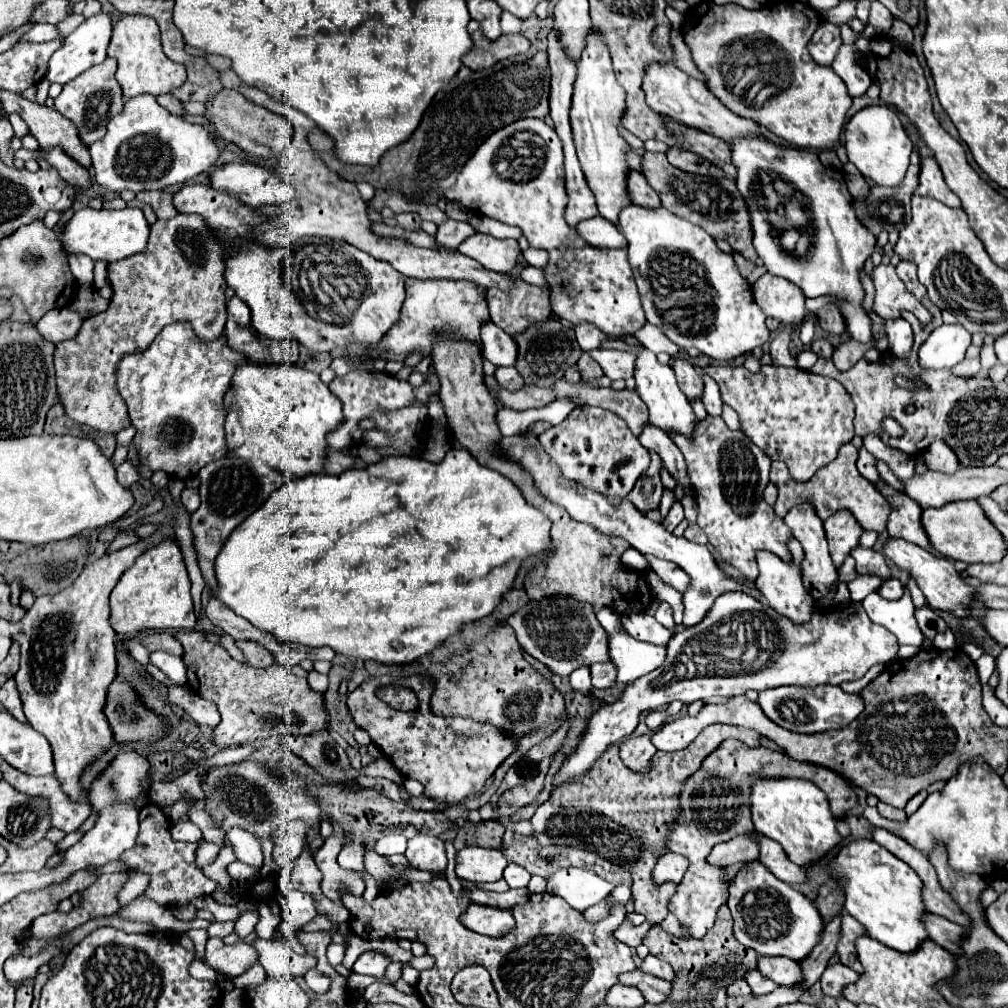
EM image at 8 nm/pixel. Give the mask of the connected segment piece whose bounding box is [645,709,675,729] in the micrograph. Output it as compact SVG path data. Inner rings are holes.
M669 709L667 711L653 711L653 713L649 713L647 717L645 717L645 723L649 725L649 729L657 729L657 727L661 727L665 721L667 721L667 717L669 715L675 715L675 713L671 713Z

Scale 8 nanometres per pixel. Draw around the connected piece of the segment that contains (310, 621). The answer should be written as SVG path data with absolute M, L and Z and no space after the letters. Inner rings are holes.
M451 449L441 463L429 463L415 457L385 457L381 463L367 469L349 469L341 475L305 475L291 479L277 489L261 509L251 513L223 543L215 559L217 599L235 615L247 619L253 627L275 635L279 641L301 643L307 647L331 647L335 653L355 659L375 659L381 663L411 663L417 657L433 651L449 635L455 635L463 625L489 615L501 601L501 595L511 589L517 569L525 557L549 549L549 519L529 507L517 485L511 485L501 473L481 467L465 449Z

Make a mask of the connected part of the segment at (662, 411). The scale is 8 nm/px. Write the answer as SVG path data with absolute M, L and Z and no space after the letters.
M641 347L639 355L637 355L637 371L635 371L635 381L637 381L637 393L641 395L643 403L649 409L649 421L659 427L661 431L665 431L667 435L671 433L679 433L685 435L687 439L693 439L693 431L697 425L697 417L691 409L691 403L685 399L685 395L681 395L675 373L669 365L661 365L655 357L655 353L651 353L649 349Z

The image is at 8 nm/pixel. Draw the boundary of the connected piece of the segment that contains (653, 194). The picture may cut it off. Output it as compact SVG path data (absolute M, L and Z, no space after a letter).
M637 171L629 173L629 197L633 199L635 205L641 205L641 207L649 207L649 209L661 207L661 199L657 191L653 191L645 181L645 177Z

